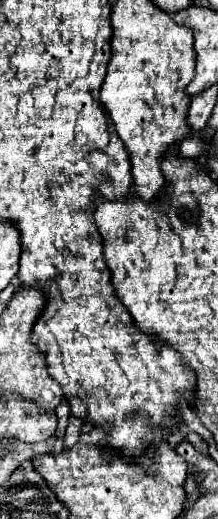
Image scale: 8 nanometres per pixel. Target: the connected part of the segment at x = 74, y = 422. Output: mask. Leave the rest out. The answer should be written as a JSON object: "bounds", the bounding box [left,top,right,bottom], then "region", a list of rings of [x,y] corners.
{"bounds":[64,415,84,447],"region":[[[74,415],[70,417],[68,427],[66,427],[66,437],[64,437],[64,445],[66,447],[72,447],[78,441],[80,431],[82,431],[82,425],[84,425],[84,421],[80,417],[74,417]]]}

